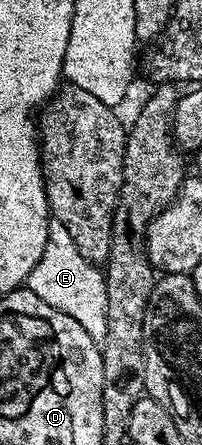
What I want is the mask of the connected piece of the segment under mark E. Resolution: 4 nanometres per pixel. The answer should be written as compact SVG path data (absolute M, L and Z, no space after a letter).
M54 219L48 221L48 237L46 250L42 250L42 258L38 258L38 266L30 270L26 281L27 288L42 302L50 302L62 314L70 314L98 342L106 338L106 282L104 273L97 265L90 263L82 254L78 254L78 246L74 246L74 238L66 231L62 222Z

